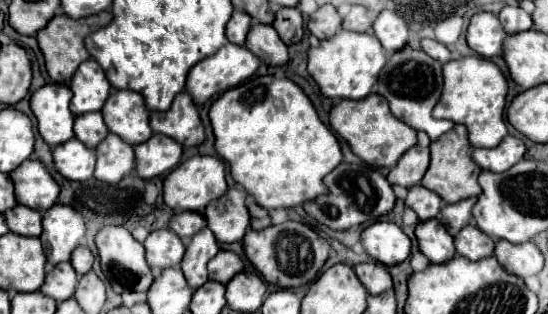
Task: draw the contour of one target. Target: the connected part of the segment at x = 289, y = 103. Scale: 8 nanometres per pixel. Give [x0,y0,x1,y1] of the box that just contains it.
[209,75,343,209]

